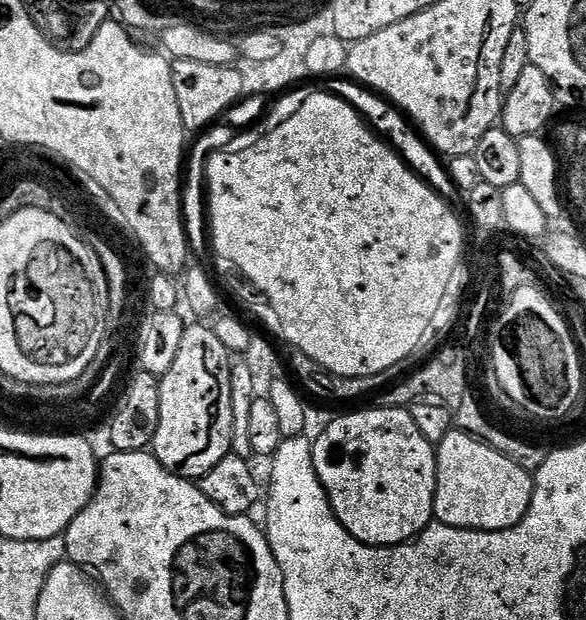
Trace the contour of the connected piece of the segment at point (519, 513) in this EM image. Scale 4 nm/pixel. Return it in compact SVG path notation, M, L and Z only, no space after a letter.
M453 430L437 445L435 454L435 515L440 524L472 528L478 532L509 530L525 518L531 505L535 482L513 458L505 458L468 432Z

